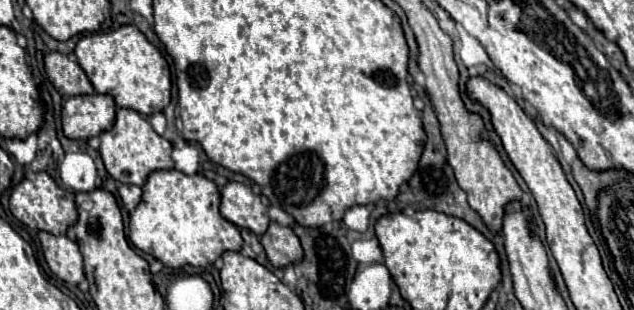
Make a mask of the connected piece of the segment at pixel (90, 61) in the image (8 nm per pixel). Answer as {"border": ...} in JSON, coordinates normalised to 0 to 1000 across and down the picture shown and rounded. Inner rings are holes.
{"border":[[[189,84],[186,97],[129,116],[117,174],[142,252],[148,290],[180,310],[186,342],[237,374],[256,361],[268,335],[271,252],[265,200],[215,84]]]}

